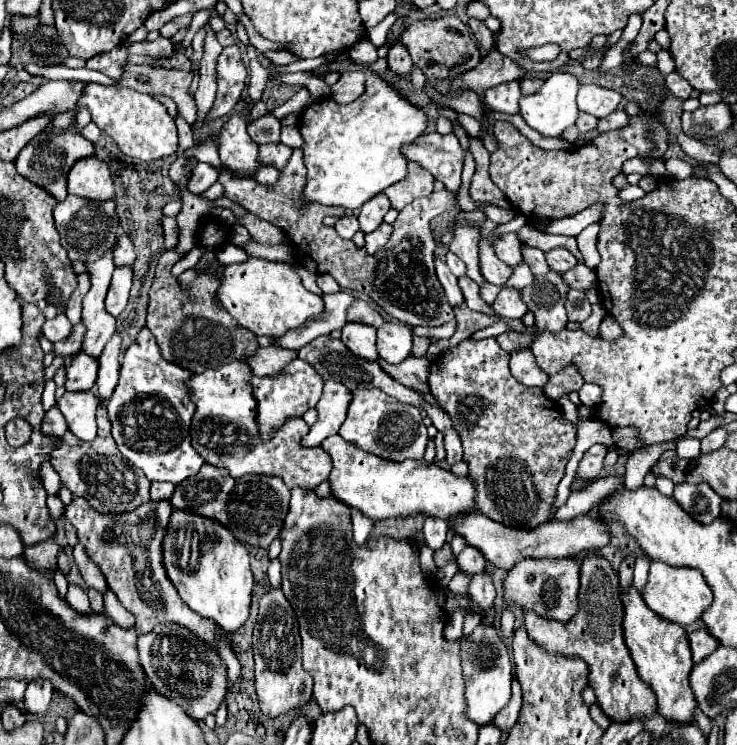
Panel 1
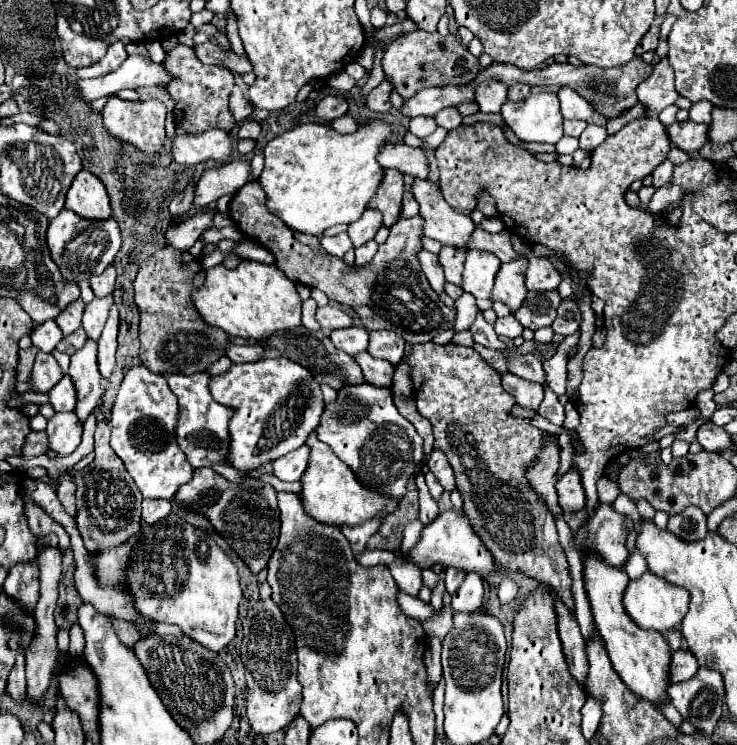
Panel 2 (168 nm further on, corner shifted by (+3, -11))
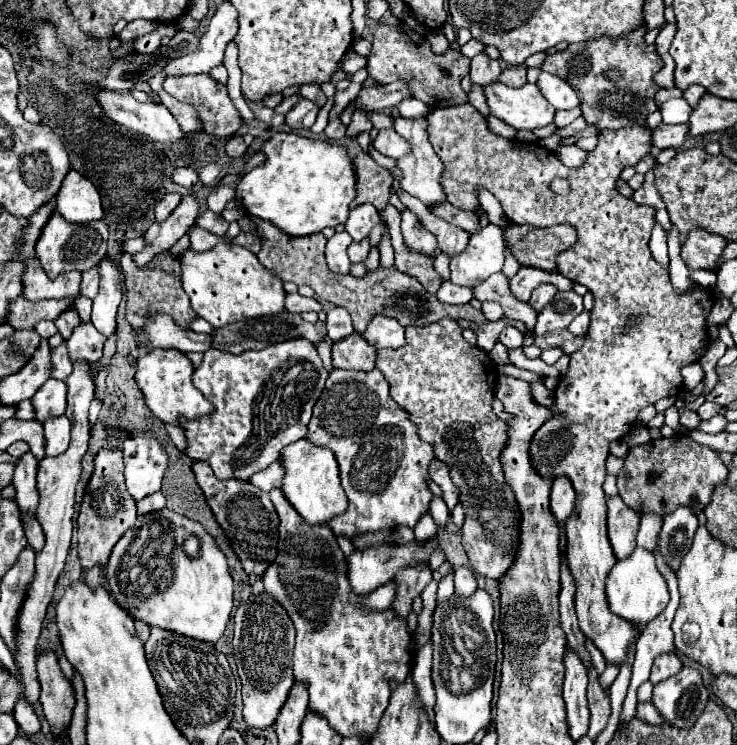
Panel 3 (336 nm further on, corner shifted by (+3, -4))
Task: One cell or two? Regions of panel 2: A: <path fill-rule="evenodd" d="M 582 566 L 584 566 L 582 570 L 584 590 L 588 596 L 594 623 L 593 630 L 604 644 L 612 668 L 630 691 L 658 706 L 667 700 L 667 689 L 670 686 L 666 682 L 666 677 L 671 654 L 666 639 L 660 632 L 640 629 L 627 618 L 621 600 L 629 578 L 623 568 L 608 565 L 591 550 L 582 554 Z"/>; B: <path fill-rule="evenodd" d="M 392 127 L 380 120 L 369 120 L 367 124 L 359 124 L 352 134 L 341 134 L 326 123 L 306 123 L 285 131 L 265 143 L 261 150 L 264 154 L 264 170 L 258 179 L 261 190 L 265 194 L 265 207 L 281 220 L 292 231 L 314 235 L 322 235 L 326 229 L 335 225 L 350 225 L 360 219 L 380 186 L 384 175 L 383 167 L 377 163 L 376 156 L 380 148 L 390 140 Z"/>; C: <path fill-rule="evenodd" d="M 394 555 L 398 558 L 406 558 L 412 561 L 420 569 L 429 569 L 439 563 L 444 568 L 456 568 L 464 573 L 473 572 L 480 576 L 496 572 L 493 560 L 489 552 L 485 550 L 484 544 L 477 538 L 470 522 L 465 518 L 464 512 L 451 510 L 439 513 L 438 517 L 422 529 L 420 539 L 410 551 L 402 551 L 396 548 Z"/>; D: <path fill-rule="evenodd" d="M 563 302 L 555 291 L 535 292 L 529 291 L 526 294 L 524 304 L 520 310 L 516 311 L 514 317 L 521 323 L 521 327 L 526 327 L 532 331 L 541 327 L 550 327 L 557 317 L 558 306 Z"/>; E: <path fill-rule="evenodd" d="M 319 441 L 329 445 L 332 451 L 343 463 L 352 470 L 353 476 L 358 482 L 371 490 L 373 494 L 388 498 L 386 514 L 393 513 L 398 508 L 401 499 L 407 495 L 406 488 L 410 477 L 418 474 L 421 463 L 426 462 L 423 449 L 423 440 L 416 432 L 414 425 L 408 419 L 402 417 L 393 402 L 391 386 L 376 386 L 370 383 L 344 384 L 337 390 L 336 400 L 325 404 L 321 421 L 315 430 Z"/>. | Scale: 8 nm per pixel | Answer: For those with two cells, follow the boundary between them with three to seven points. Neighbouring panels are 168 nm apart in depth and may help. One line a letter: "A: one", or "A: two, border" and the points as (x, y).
A: one
B: one
C: one
D: one
E: one

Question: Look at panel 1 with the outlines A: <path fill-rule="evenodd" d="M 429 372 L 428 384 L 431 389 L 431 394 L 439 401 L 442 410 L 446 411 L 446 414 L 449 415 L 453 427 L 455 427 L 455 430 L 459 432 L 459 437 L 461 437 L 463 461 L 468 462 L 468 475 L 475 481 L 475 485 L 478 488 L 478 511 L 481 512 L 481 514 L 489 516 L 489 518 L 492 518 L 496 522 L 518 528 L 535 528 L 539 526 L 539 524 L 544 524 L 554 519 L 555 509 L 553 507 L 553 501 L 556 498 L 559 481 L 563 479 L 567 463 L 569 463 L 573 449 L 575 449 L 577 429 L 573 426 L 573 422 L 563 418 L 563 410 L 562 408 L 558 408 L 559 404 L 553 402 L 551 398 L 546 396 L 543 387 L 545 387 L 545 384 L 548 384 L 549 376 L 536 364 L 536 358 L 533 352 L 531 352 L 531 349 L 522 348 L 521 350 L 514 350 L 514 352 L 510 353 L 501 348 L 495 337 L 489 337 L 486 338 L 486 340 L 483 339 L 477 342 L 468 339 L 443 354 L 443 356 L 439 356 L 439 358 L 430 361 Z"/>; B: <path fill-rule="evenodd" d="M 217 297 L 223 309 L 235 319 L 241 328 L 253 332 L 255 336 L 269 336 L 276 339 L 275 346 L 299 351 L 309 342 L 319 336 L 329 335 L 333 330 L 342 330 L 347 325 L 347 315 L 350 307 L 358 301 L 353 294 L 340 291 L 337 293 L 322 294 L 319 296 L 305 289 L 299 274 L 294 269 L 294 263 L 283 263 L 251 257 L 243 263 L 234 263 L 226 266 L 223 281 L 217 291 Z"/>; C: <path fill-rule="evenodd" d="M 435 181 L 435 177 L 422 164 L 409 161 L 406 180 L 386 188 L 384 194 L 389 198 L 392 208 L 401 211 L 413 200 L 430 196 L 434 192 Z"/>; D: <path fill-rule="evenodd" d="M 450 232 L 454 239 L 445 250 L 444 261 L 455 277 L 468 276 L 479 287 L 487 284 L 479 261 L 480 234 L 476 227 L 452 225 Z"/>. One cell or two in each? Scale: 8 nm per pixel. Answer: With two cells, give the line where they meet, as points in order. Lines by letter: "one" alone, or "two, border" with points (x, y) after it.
A: two, border (510, 353), (508, 363), (510, 373), (524, 385), (542, 388)
B: two, border (322, 296), (323, 311), (320, 315), (311, 318), (296, 329), (287, 331), (276, 339)
C: one
D: two, border (446, 250), (453, 252), (461, 260), (465, 266), (466, 274)

